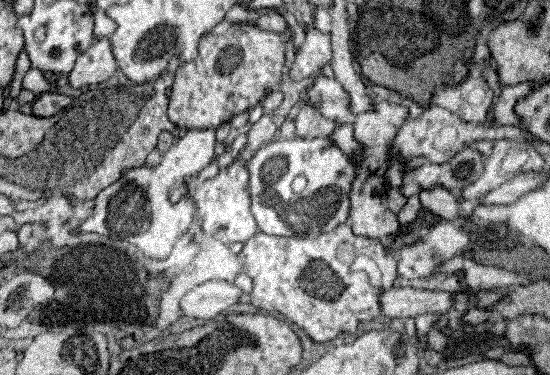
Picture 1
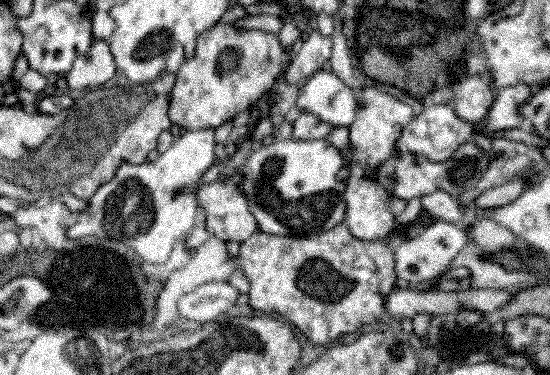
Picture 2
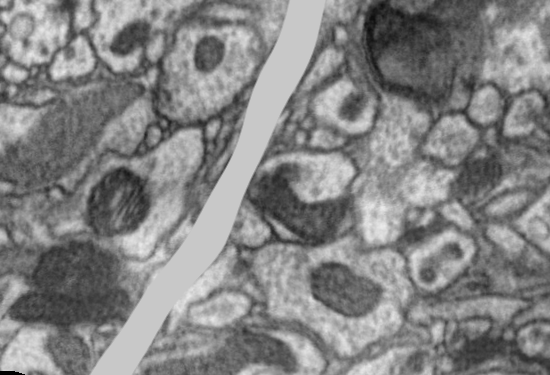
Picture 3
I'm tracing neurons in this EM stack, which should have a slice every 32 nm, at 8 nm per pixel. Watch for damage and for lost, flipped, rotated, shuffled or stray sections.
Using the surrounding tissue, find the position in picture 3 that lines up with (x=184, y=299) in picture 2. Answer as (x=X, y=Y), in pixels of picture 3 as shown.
(x=197, y=305)

